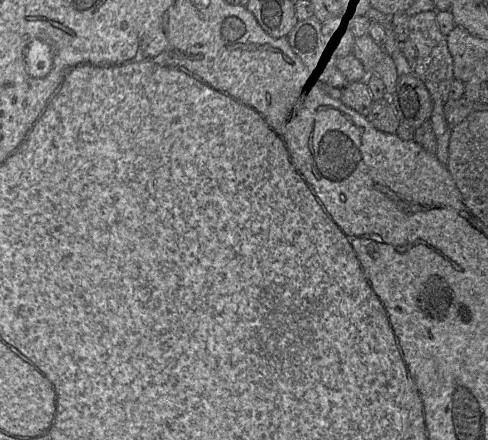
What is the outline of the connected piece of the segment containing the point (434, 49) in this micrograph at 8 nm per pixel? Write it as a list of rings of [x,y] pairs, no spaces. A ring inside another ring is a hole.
[[[437,10],[420,12],[410,20],[409,38],[417,51],[417,57],[412,72],[425,84],[433,102],[448,101],[448,94],[453,82],[453,60],[449,52],[447,39],[436,21]]]

